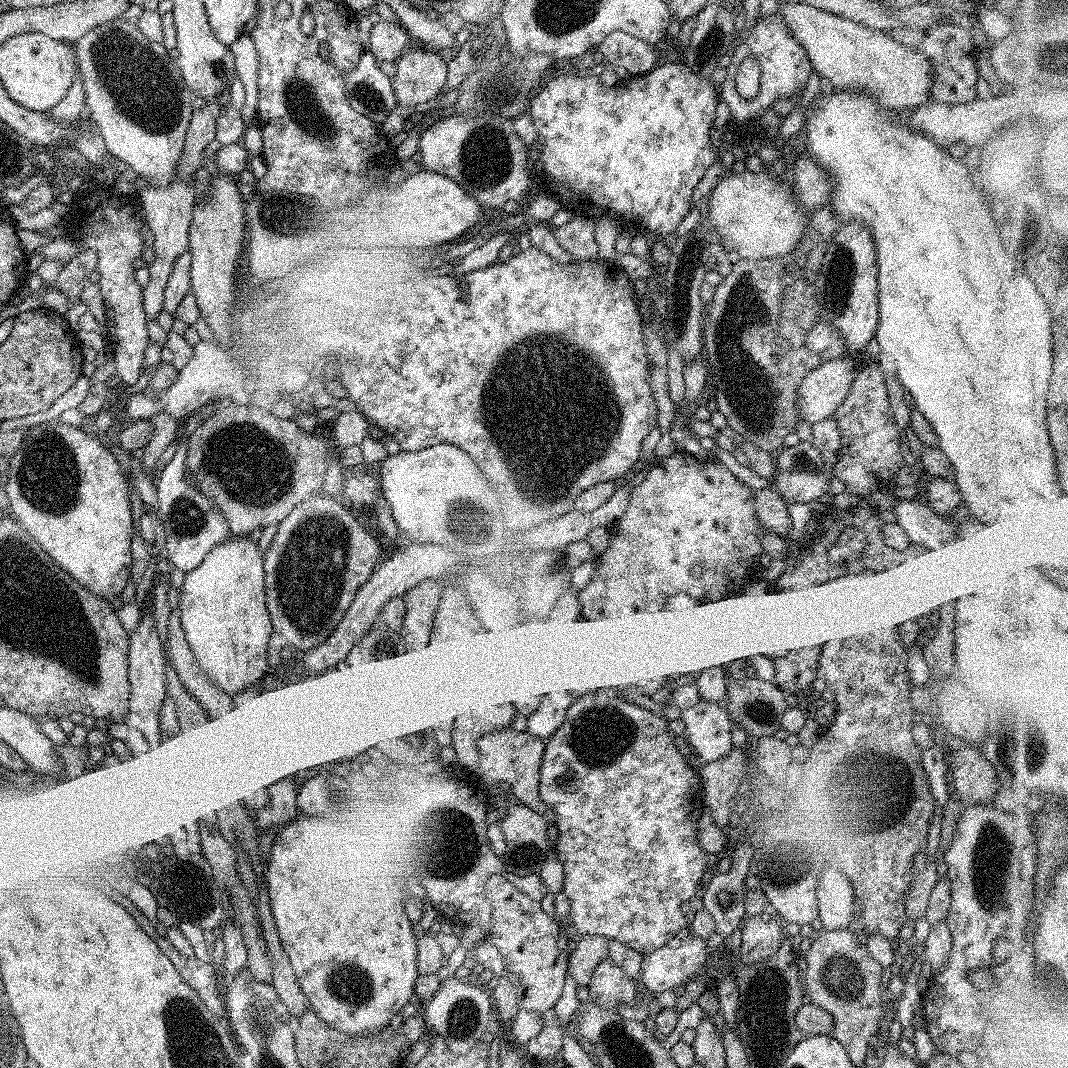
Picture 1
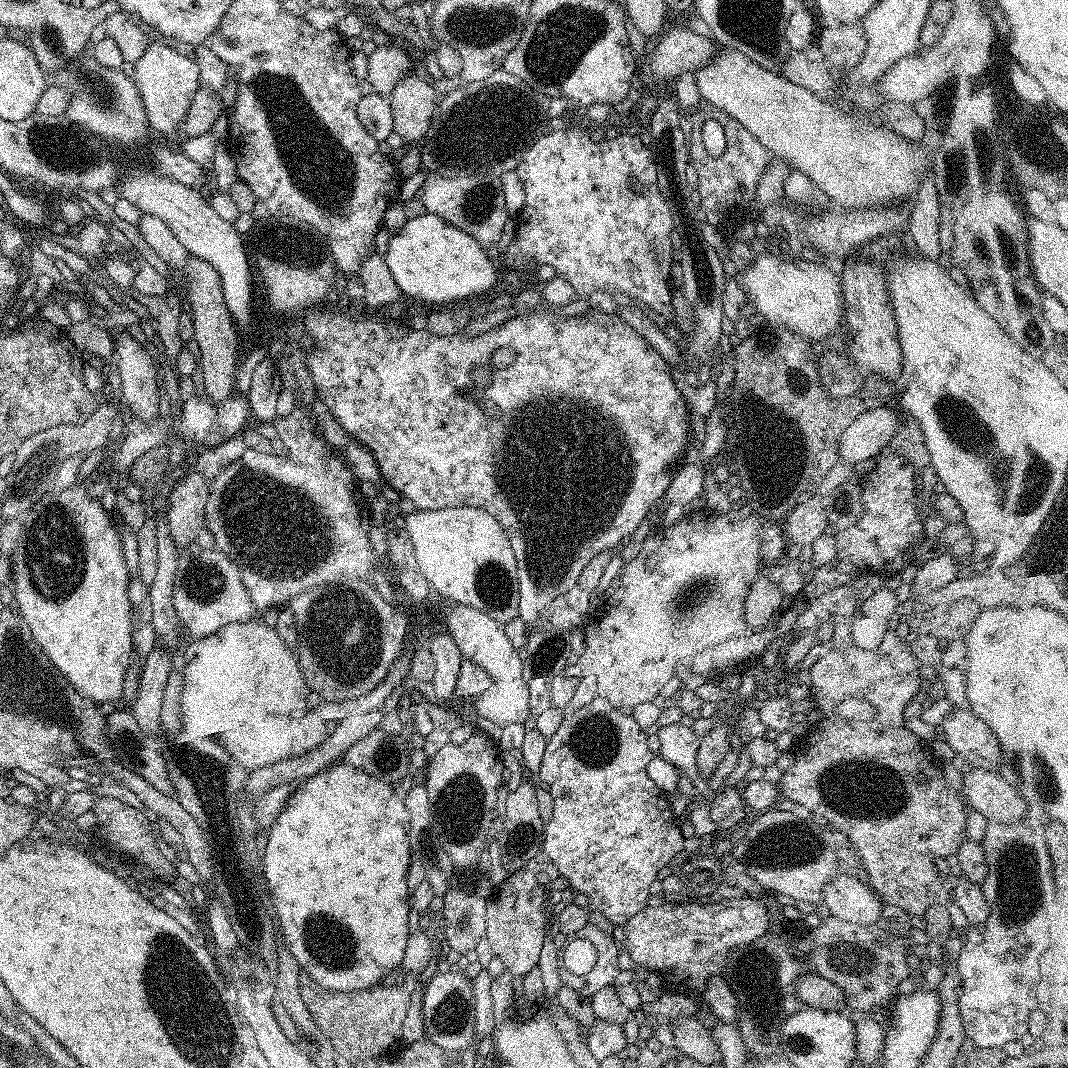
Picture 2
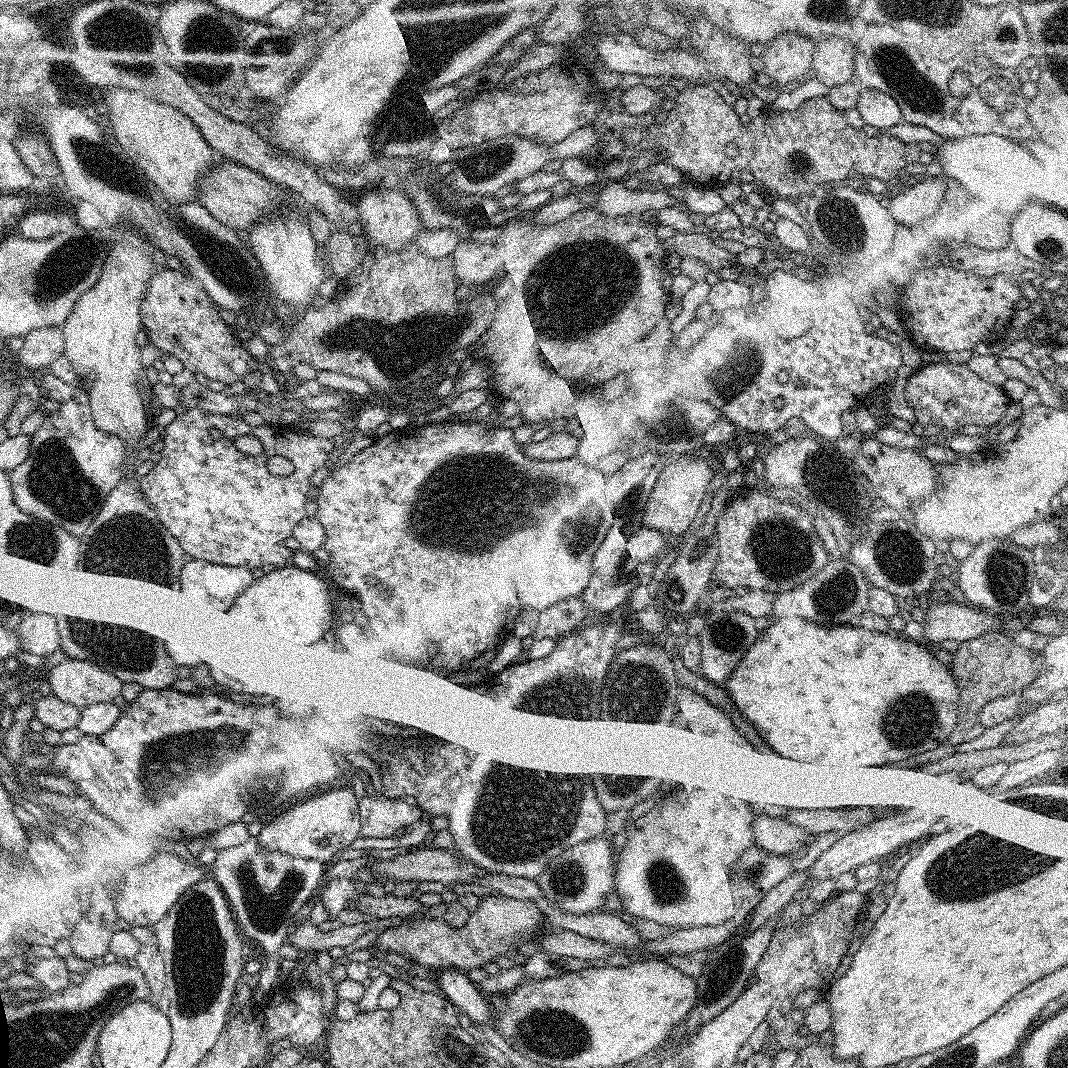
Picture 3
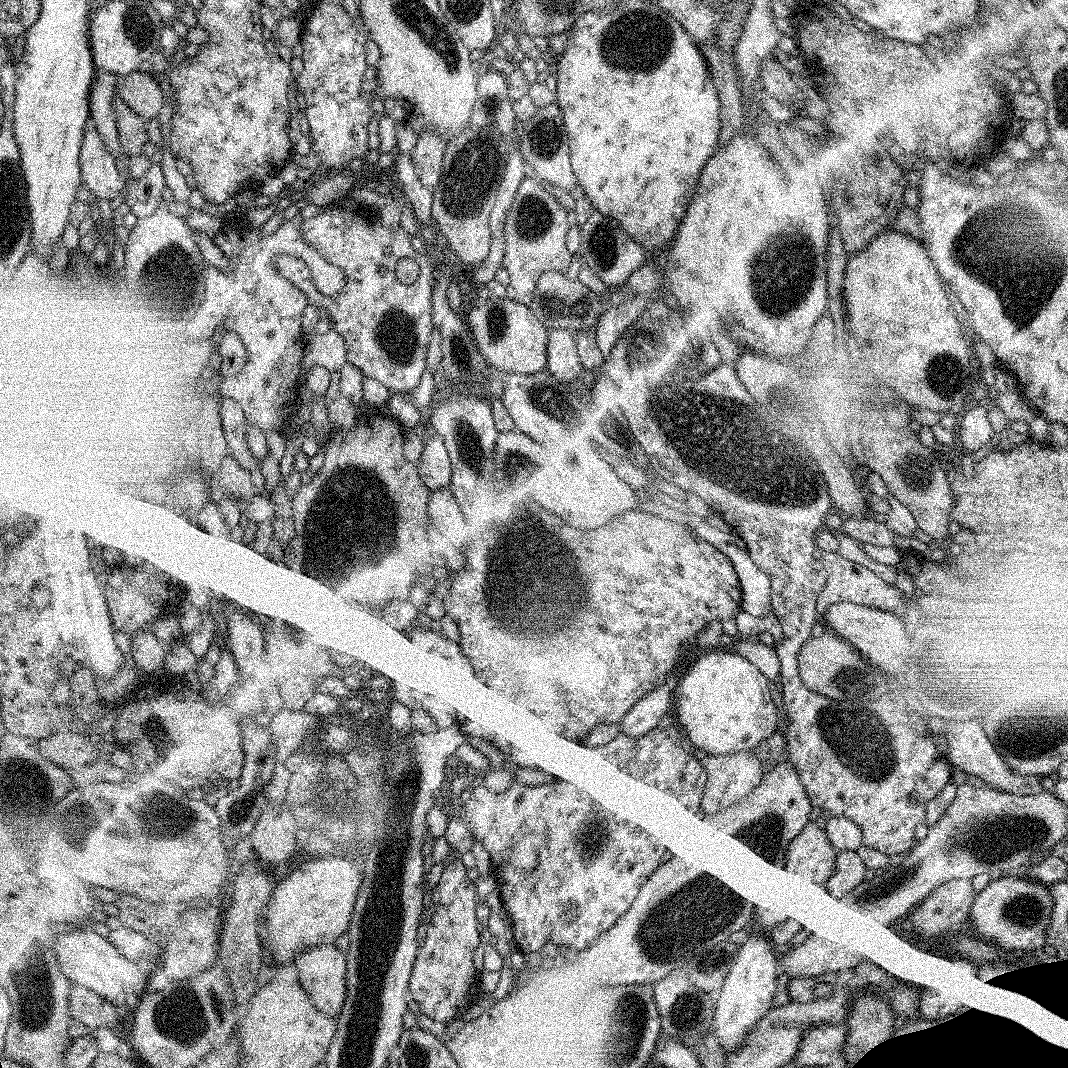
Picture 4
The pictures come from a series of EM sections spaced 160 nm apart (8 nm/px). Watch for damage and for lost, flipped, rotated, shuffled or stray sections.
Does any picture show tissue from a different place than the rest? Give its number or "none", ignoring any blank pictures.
none

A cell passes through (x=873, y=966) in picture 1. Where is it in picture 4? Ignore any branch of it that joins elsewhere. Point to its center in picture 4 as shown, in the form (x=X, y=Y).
(x=133, y=134)

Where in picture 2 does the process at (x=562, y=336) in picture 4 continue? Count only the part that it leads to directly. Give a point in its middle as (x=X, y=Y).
(x=448, y=662)

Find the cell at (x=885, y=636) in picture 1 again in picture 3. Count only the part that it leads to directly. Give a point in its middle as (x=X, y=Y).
(x=789, y=153)

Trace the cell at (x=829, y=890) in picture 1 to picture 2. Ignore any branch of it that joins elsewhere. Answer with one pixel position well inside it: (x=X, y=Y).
(x=855, y=904)

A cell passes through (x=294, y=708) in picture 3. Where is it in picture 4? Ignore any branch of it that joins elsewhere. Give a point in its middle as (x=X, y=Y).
(x=766, y=659)

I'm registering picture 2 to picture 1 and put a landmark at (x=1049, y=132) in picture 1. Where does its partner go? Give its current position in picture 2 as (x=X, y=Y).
(x=1009, y=213)

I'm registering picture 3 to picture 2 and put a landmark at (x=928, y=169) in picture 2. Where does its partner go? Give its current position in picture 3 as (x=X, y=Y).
(x=147, y=105)

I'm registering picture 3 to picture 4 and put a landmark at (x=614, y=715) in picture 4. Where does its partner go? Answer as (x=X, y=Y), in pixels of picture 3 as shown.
(x=330, y=519)

